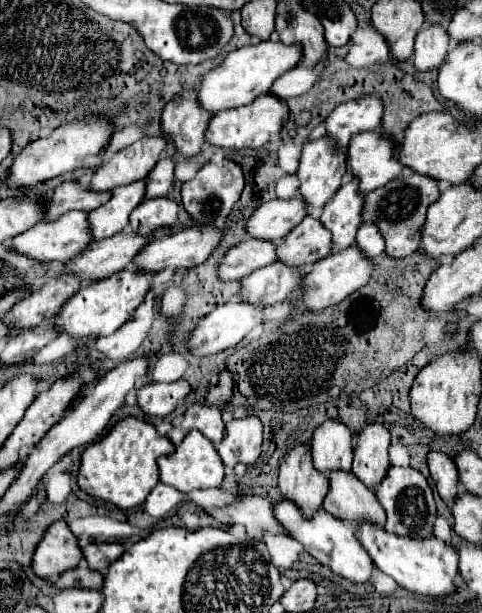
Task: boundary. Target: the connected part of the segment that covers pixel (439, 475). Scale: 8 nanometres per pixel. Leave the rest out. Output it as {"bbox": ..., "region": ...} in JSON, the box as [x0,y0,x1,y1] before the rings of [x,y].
{"bbox":[428,451,458,505],"region":[[[430,451],[428,467],[430,467],[430,475],[436,483],[440,497],[444,499],[444,503],[450,505],[452,499],[458,495],[458,487],[456,487],[458,469],[456,469],[454,461],[442,451]]]}

